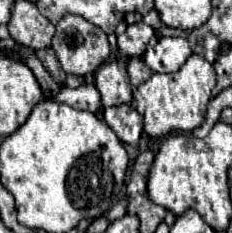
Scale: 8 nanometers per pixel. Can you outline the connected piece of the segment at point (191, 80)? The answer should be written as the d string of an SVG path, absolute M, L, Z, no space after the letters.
M192 54L178 72L152 74L136 88L136 110L144 116L144 132L150 136L164 136L168 132L192 132L202 126L214 84L214 66L198 54Z

